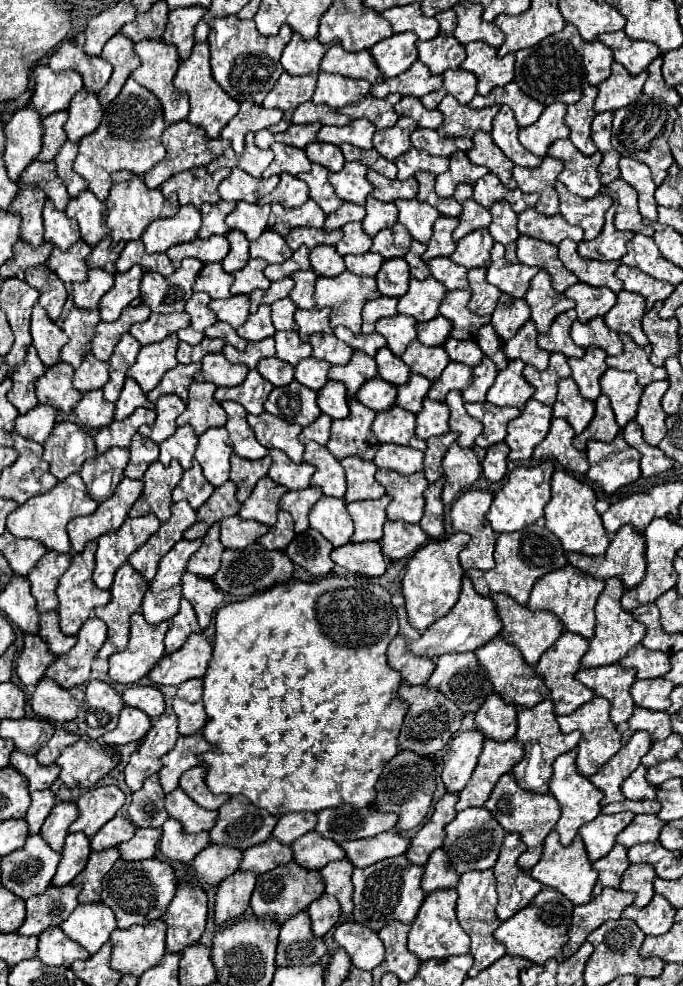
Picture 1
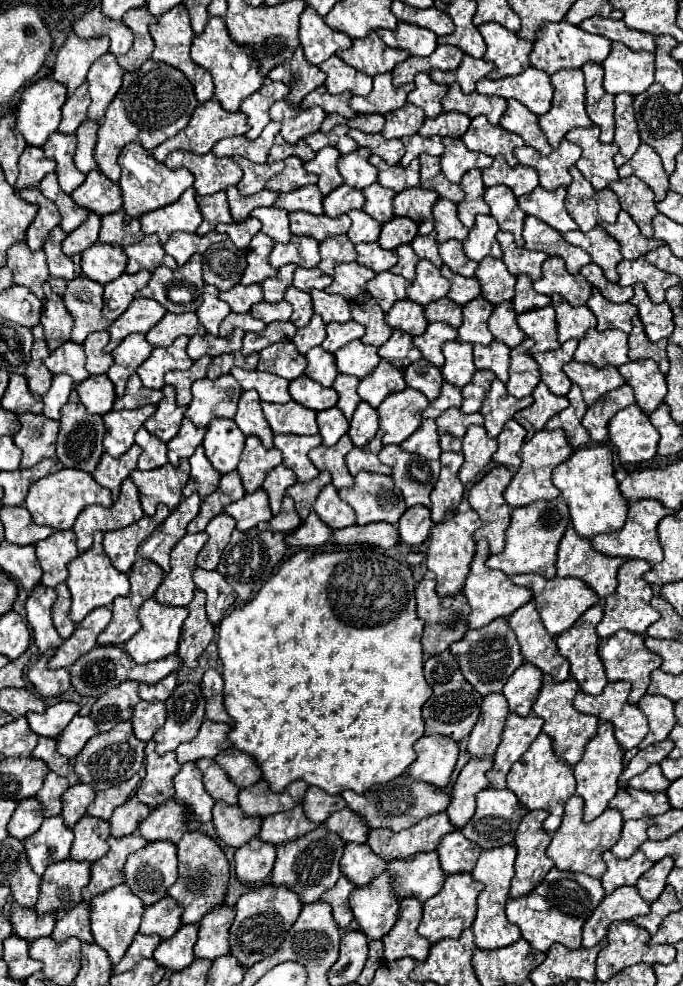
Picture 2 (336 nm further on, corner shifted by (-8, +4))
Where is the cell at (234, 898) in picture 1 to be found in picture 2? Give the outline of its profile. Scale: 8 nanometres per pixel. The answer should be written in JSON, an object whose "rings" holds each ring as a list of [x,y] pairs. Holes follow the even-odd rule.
{"rings":[[[260,838],[248,840],[244,846],[236,850],[234,864],[236,864],[236,874],[240,882],[248,884],[258,884],[268,878],[272,872],[276,858],[276,850],[268,842],[260,842]]]}

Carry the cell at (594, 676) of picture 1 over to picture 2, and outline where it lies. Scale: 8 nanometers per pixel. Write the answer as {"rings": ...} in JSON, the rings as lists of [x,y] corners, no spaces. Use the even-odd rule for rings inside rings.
{"rings":[[[618,632],[602,639],[599,656],[610,682],[632,682],[632,692],[628,696],[630,704],[636,704],[646,694],[652,670],[662,664],[662,658],[644,646],[644,636],[632,632]]]}

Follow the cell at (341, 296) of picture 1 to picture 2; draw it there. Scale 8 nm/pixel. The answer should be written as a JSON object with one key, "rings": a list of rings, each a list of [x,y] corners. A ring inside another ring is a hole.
{"rings":[[[344,262],[344,264],[336,264],[336,274],[334,274],[334,282],[326,288],[326,292],[330,294],[340,294],[346,300],[356,298],[360,292],[366,290],[366,282],[372,280],[376,274],[366,268],[360,266],[358,262]],[[346,290],[346,292],[342,292]]]}

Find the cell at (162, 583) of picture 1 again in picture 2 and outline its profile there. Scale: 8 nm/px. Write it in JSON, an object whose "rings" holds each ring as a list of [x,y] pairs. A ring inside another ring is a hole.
{"rings":[[[186,534],[174,548],[172,548],[172,570],[162,580],[156,590],[156,600],[168,606],[188,606],[194,596],[194,582],[192,572],[196,568],[196,556],[206,544],[208,534]]]}

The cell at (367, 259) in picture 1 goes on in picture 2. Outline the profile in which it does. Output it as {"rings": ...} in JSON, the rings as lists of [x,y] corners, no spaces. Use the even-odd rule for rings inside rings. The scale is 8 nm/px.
{"rings":[[[376,242],[358,244],[356,252],[358,252],[358,260],[356,262],[360,262],[362,266],[374,270],[376,274],[390,270],[396,264],[396,260],[398,260],[396,258],[396,250],[384,250]]]}

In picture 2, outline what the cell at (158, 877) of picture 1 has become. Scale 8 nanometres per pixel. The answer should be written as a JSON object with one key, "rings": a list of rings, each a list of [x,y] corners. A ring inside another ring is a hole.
{"rings":[[[170,840],[148,842],[126,862],[126,884],[142,898],[146,906],[166,896],[166,890],[176,882],[178,858],[176,846]]]}

